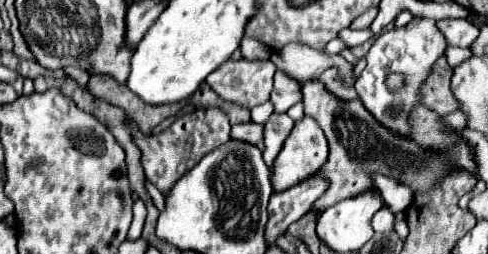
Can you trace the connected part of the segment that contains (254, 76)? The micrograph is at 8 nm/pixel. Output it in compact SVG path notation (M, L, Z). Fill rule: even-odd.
M226 61L220 65L206 83L230 103L236 103L244 109L252 109L254 105L266 103L272 91L272 75L276 65L272 61Z

